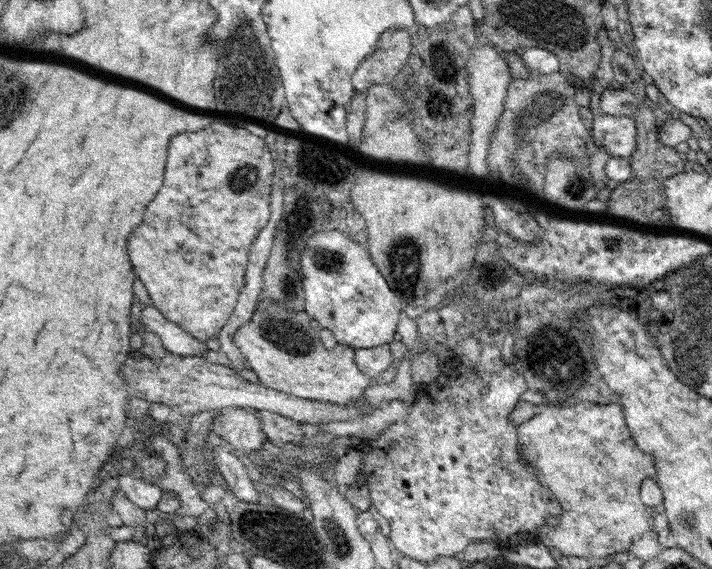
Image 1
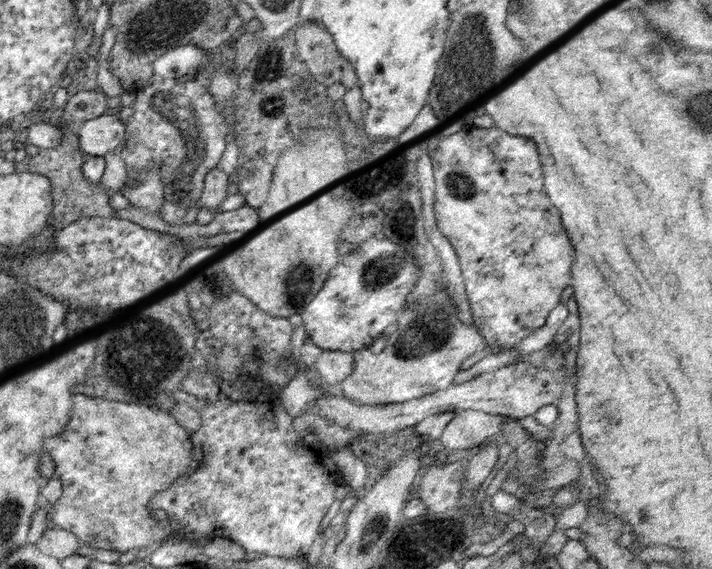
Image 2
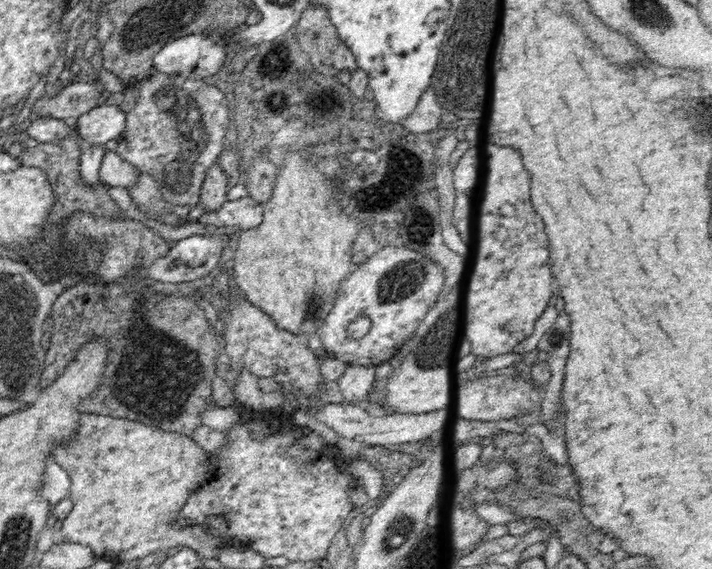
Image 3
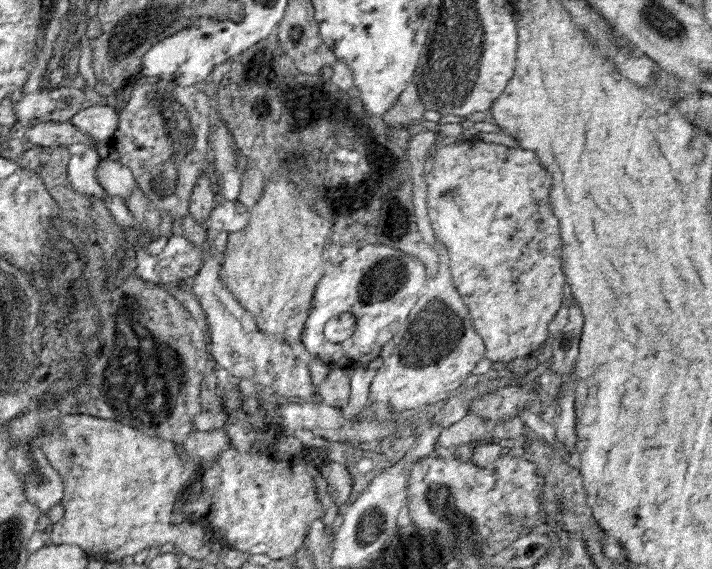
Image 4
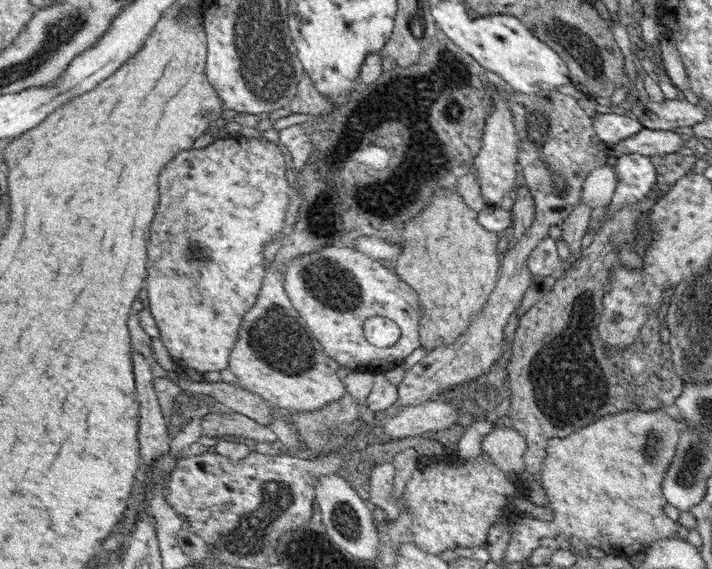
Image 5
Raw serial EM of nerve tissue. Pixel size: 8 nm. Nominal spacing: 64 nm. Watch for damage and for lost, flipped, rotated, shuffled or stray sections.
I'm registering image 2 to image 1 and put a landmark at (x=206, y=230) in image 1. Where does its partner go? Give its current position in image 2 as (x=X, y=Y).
(x=504, y=235)

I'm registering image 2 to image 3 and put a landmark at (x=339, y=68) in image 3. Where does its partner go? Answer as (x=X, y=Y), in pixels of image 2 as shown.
(x=332, y=78)

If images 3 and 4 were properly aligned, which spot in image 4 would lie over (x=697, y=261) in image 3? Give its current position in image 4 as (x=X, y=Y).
(x=709, y=262)

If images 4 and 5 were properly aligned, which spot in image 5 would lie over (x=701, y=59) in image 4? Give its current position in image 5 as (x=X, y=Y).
(x=29, y=56)

